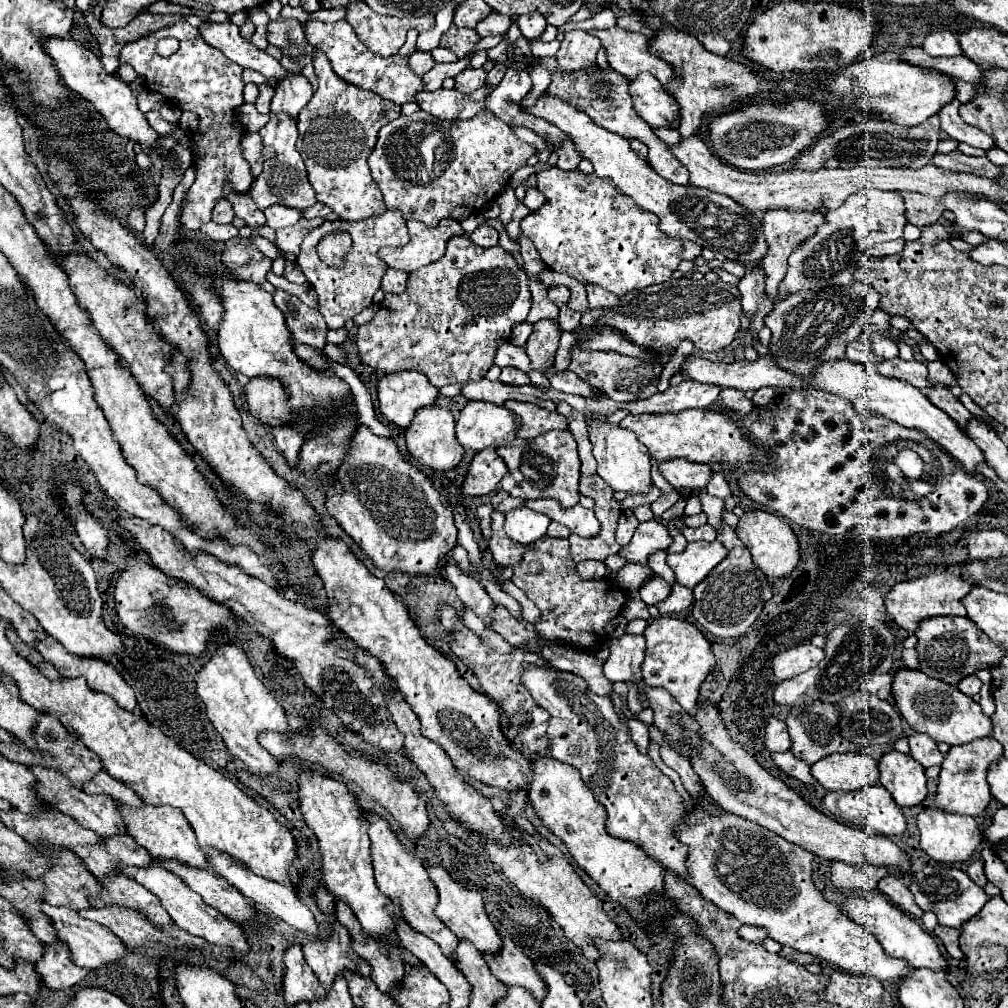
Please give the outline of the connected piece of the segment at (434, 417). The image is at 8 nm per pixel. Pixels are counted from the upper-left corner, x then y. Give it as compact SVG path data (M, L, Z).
M429 406L429 408L421 408L411 426L405 430L405 438L407 438L407 450L411 454L411 458L423 466L429 466L433 470L445 472L455 468L461 458L463 458L463 446L455 440L455 420L453 414L447 408L439 408L439 406Z

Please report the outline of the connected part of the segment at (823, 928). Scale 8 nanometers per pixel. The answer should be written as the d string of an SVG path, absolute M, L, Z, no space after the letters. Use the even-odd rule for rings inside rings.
M703 804L703 808L695 806L695 812L687 816L687 822L677 828L677 834L679 840L689 846L687 868L691 868L691 884L701 892L705 900L711 900L725 912L733 914L741 924L765 928L767 936L777 940L779 944L791 946L797 952L817 956L849 974L869 974L881 982L899 982L913 972L907 960L887 956L871 932L849 920L835 904L827 902L821 896L811 880L813 854L803 850L801 846L787 842L785 838L773 834L771 830L765 830L763 826L757 826L755 822L717 810L711 804Z

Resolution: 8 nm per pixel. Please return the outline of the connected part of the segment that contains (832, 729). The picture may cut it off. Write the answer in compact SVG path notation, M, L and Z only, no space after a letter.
M815 700L813 704L807 704L807 706L795 706L791 708L785 724L787 724L787 732L791 736L791 752L805 760L807 764L813 764L817 760L821 760L823 756L827 754L833 754L833 752L869 752L857 744L851 744L849 740L845 740L841 734L839 734L839 718L841 718L841 710L837 704L831 704L831 702L819 702Z

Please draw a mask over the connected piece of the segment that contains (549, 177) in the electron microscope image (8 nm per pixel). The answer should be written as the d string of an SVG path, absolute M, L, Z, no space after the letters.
M549 168L545 172L539 172L537 176L539 190L545 196L545 204L531 212L521 222L523 234L535 244L541 260L547 268L555 272L565 272L571 278L583 282L601 286L615 296L625 296L627 292L647 288L651 284L661 284L671 278L677 264L685 258L695 258L701 254L701 246L689 240L675 240L659 230L659 216L639 208L631 196L619 192L611 180L603 180L595 174L583 174L579 170L561 170L561 168Z

